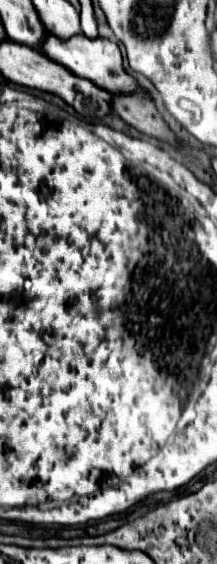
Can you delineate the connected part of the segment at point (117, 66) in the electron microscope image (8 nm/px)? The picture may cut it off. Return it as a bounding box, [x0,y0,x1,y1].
[41,35,141,95]

